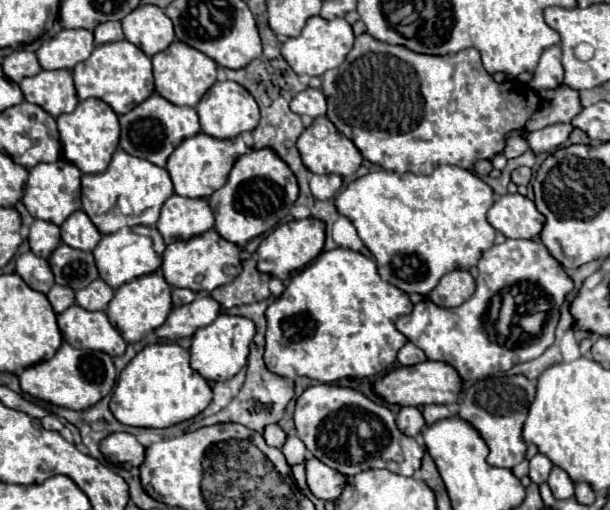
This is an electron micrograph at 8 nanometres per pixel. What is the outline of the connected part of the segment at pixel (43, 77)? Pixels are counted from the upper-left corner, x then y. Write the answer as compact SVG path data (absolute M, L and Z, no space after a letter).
M68 69L40 71L34 77L22 79L20 89L28 103L46 109L52 117L72 113L78 105L72 73Z

